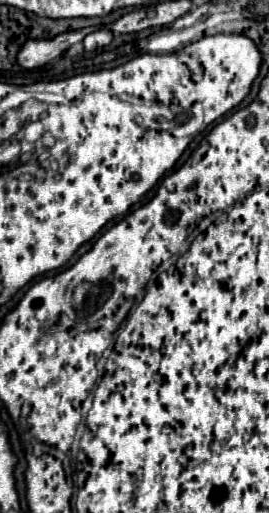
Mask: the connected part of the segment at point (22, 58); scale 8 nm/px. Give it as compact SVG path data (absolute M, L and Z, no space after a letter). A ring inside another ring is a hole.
M87 27L81 31L67 31L57 35L55 39L49 41L27 41L21 51L17 54L17 62L25 69L40 68L49 63L51 59L59 57L61 53L65 53L71 45L75 45L77 41L83 41L83 37L91 31L97 31L101 27Z

